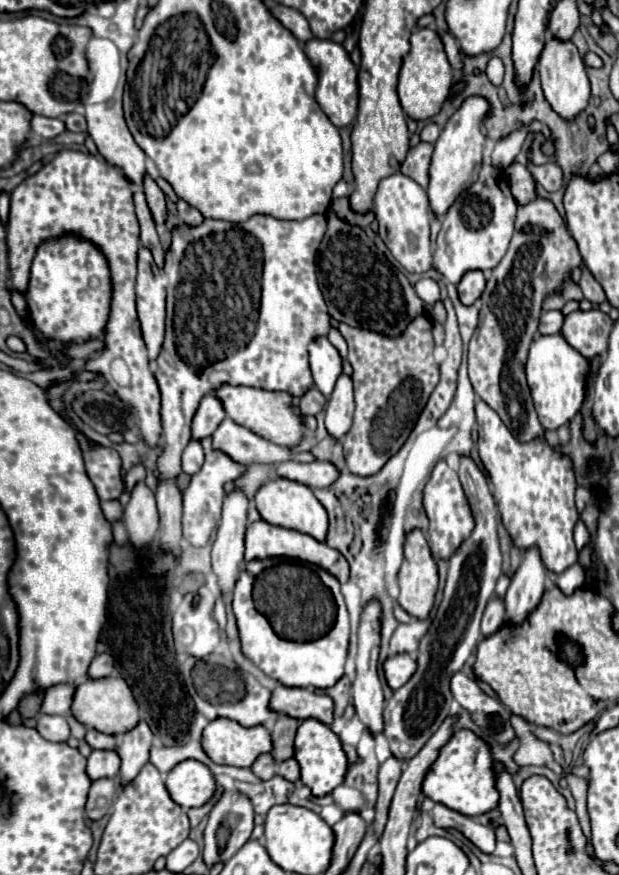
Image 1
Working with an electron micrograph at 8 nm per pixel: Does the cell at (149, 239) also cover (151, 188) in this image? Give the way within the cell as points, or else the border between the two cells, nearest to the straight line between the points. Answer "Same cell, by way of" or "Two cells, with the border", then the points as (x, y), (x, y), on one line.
Two cells, with the border (142, 187), (145, 191), (147, 204), (149, 205), (151, 214), (153, 215), (153, 220), (155, 221), (156, 225)

